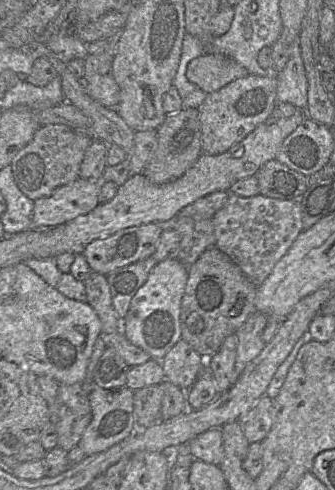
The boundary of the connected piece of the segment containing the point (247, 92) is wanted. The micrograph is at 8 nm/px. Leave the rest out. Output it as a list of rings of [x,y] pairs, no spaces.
[[[249,74],[236,79],[223,88],[206,94],[197,108],[200,121],[201,152],[207,155],[220,155],[241,142],[259,124],[271,115],[276,101],[276,76]]]

